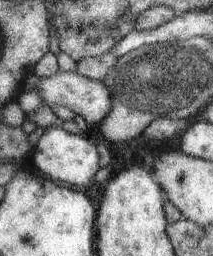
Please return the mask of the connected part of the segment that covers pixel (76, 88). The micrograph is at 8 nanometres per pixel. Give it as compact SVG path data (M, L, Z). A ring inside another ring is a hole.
M58 70L49 77L37 77L33 72L29 72L26 80L23 80L23 88L21 88L20 92L29 90L35 90L41 97L44 105L47 105L49 108L65 106L71 109L75 114L79 114L88 126L100 122L111 110L109 88L101 81L85 78L75 72Z

